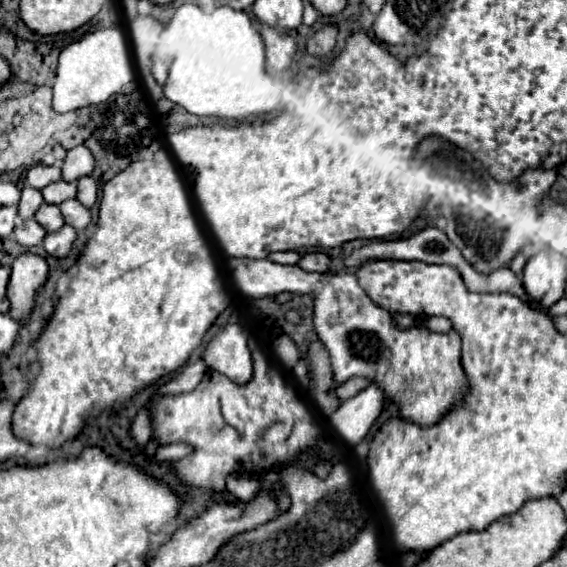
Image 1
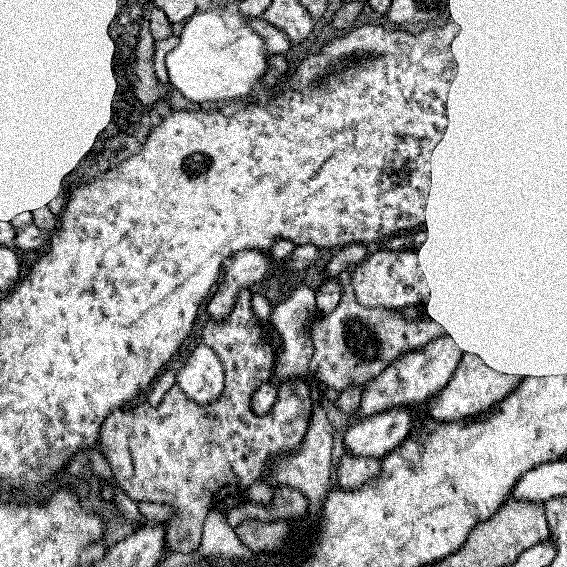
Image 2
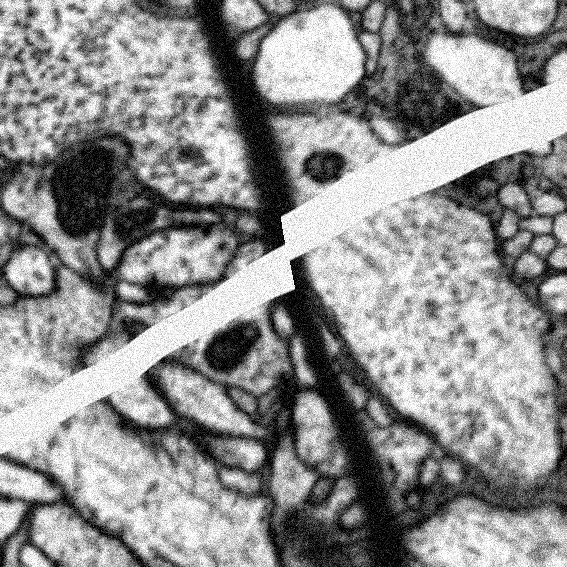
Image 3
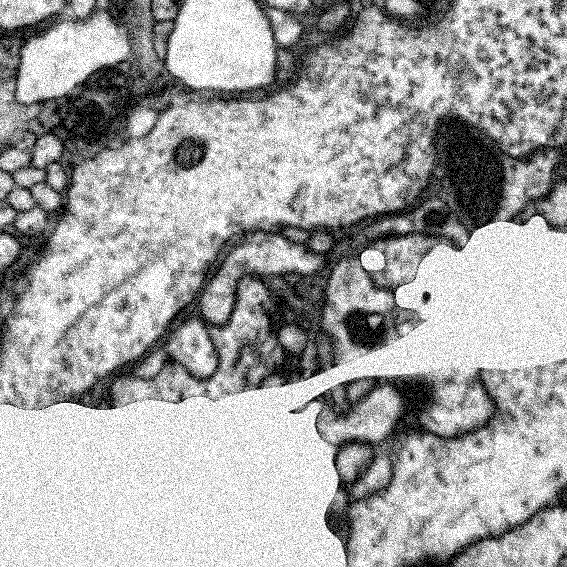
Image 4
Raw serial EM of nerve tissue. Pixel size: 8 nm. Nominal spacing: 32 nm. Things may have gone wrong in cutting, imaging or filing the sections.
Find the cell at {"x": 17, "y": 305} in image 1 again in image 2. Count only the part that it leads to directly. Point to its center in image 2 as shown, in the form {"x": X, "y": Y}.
{"x": 4, "y": 267}

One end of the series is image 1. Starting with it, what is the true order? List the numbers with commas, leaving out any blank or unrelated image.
1, 4, 3, 2

